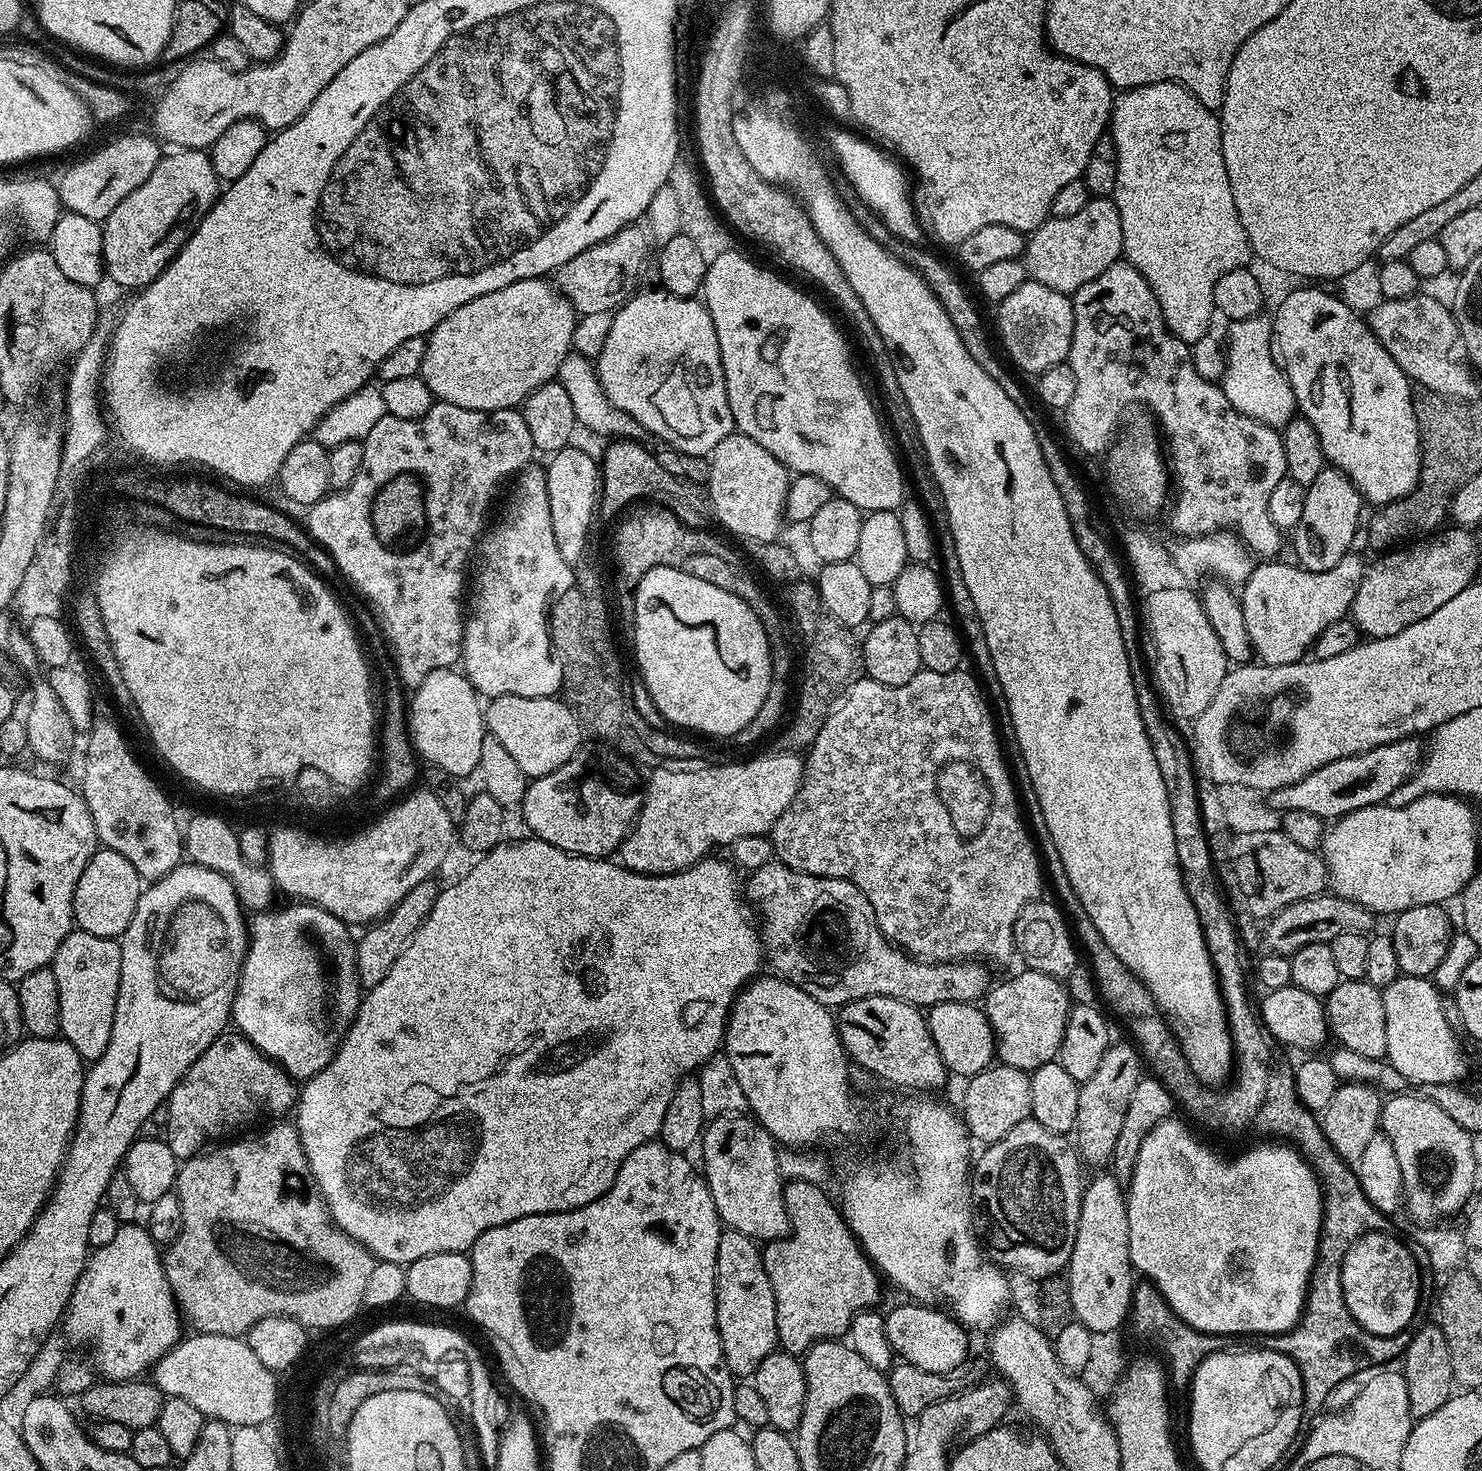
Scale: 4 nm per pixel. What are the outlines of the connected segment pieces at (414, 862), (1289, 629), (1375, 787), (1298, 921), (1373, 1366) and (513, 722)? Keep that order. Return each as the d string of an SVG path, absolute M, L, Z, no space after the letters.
M413 790L407 796L388 805L392 812L381 820L380 824L376 824L372 831L364 832L362 836L356 839L345 841L339 844L324 844L322 842L303 837L303 833L299 832L278 832L276 836L268 836L268 863L266 865L270 875L272 875L272 883L276 885L281 893L284 892L288 898L295 898L300 902L309 904L317 904L322 910L326 910L330 914L334 914L338 919L344 921L349 926L368 926L373 922L379 922L395 909L397 904L402 902L402 898L406 898L406 894L410 894L414 890L414 886L418 886L418 882L435 877L436 871L444 864L444 859L448 856L448 851L452 848L452 840L454 844L454 825L450 814L446 810L446 806L442 806L442 802L438 802L438 798L434 798L434 794L427 790Z
M1349 554L1338 562L1338 566L1330 566L1330 570L1321 572L1301 568L1296 562L1257 563L1239 593L1246 634L1250 634L1255 659L1270 666L1297 664L1305 659L1318 634L1351 613L1366 567L1364 559L1363 555Z
M1409 738L1374 746L1374 750L1366 750L1362 754L1350 754L1350 758L1338 758L1338 762L1330 762L1314 770L1314 774L1306 774L1306 778L1271 793L1270 804L1281 814L1290 810L1306 810L1306 814L1314 814L1319 820L1335 822L1354 810L1385 803L1390 794L1421 767L1420 742Z
M1321 894L1306 898L1302 902L1294 902L1271 917L1263 925L1264 940L1273 953L1291 957L1292 953L1297 952L1302 946L1310 946L1314 942L1326 944L1338 938L1338 934L1371 933L1372 920L1374 913L1358 906L1358 902L1350 902L1335 894Z
M1308 1124L1308 1136L1316 1136L1316 1140L1304 1140L1304 1144L1295 1145L1295 1149L1299 1152L1300 1157L1302 1157L1305 1162L1310 1165L1312 1168L1313 1174L1315 1174L1316 1179L1320 1182L1320 1190L1324 1193L1324 1221L1322 1222L1322 1226L1320 1227L1320 1255L1317 1259L1316 1265L1312 1268L1312 1278L1308 1282L1308 1298L1306 1301L1306 1307L1304 1310L1303 1316L1300 1318L1300 1323L1296 1325L1295 1328L1292 1329L1291 1332L1286 1332L1283 1334L1277 1334L1271 1337L1270 1347L1275 1352L1281 1352L1282 1354L1286 1354L1292 1361L1296 1363L1298 1366L1298 1370L1300 1371L1300 1377L1302 1378L1302 1382L1304 1383L1304 1411L1305 1413L1312 1414L1312 1412L1316 1412L1320 1407L1323 1406L1324 1403L1328 1400L1328 1395L1331 1394L1332 1391L1335 1390L1339 1384L1344 1384L1347 1382L1351 1376L1356 1376L1359 1374L1363 1368L1368 1368L1367 1370L1376 1370L1381 1366L1388 1366L1392 1359L1403 1357L1404 1348L1408 1345L1408 1336L1404 1334L1399 1334L1397 1336L1375 1336L1372 1333L1368 1333L1363 1329L1362 1326L1355 1321L1355 1319L1351 1316L1350 1310L1347 1309L1346 1306L1346 1298L1343 1297L1342 1290L1342 1278L1340 1277L1340 1266L1343 1262L1344 1255L1348 1250L1350 1250L1350 1246L1354 1241L1359 1239L1360 1236L1365 1235L1368 1232L1388 1232L1390 1226L1388 1226L1389 1217L1385 1215L1385 1213L1380 1212L1377 1208L1372 1205L1370 1202L1370 1198L1366 1198L1366 1194L1362 1194L1362 1186L1358 1182L1358 1178L1356 1177L1356 1169L1353 1167L1349 1161L1346 1161L1342 1158L1342 1154L1338 1154L1338 1150L1334 1150L1334 1146L1330 1146L1330 1138L1326 1138L1326 1134L1324 1132L1316 1132L1316 1128L1312 1128L1312 1124Z
M493 696L483 709L487 735L498 738L525 776L545 776L581 751L582 725L563 699L550 696Z

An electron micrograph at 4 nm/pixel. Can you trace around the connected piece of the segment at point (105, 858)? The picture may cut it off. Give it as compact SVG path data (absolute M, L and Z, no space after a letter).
M101 847L90 858L86 870L82 870L82 878L78 878L78 886L74 890L72 919L75 927L86 934L113 938L123 936L126 926L130 926L130 918L134 918L141 891L142 881L138 870L134 870L134 866L126 862L122 854Z

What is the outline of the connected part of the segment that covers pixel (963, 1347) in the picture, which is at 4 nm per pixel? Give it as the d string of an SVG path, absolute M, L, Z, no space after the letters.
M919 1302L904 1303L908 1304L900 1304L897 1308L890 1309L884 1316L886 1338L890 1342L893 1353L903 1363L918 1366L918 1370L952 1374L952 1371L955 1373L957 1370L963 1369L969 1359L969 1333L964 1325L959 1324L955 1316L939 1307Z

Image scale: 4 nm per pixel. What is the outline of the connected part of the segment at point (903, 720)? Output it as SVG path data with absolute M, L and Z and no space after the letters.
M921 670L914 674L914 678L910 678L910 682L906 682L906 686L882 686L882 682L867 678L853 680L844 689L835 707L829 711L822 730L818 731L811 748L807 749L804 779L800 781L796 797L782 818L774 822L770 839L776 851L775 859L788 868L797 868L799 872L808 872L811 876L842 878L858 886L874 910L881 934L897 948L903 948L909 956L933 964L946 964L954 960L997 960L1004 964L1014 956L1012 935L1018 914L1033 900L1041 899L1042 860L1030 835L1029 825L1022 815L1022 804L1014 787L1013 773L1006 763L1006 756L1004 758L1000 753L1002 740L998 730L996 734L996 724L992 721L993 709L989 697L981 681L971 671L964 671L938 674Z

